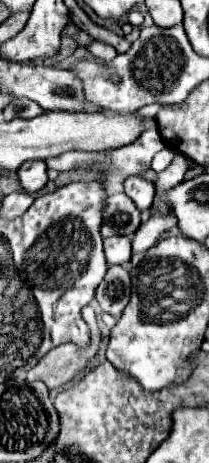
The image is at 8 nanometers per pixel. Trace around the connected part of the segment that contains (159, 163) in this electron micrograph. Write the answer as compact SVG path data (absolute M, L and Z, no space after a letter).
M163 148L161 152L157 152L157 154L155 154L155 158L153 158L153 164L151 164L151 168L153 168L155 172L161 172L163 168L167 168L167 166L171 164L173 156L175 156L175 152L173 152L171 148Z

